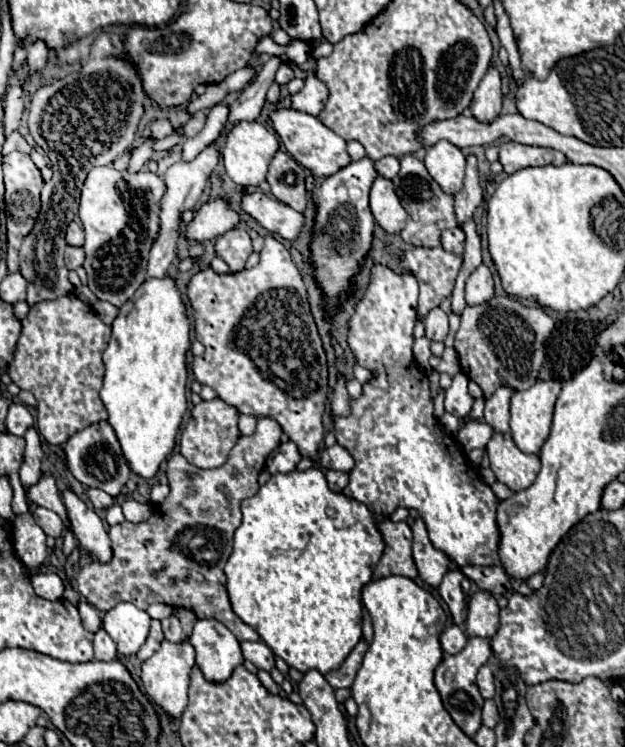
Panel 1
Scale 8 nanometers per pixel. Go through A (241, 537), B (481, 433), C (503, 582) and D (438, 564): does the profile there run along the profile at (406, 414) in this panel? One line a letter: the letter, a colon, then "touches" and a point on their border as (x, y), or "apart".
A: touches (360, 502)
B: touches (460, 445)
C: touches (479, 565)
D: touches (431, 541)

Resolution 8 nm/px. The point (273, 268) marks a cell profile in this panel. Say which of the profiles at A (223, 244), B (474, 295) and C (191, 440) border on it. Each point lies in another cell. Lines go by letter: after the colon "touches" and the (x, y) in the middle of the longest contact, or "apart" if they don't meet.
A: touches (237, 271)
B: apart
C: touches (229, 404)

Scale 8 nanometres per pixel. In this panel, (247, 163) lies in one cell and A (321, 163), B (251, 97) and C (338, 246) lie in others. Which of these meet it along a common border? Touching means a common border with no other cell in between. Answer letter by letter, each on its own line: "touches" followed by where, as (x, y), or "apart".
A: touches (276, 135)
B: touches (242, 120)
C: apart

